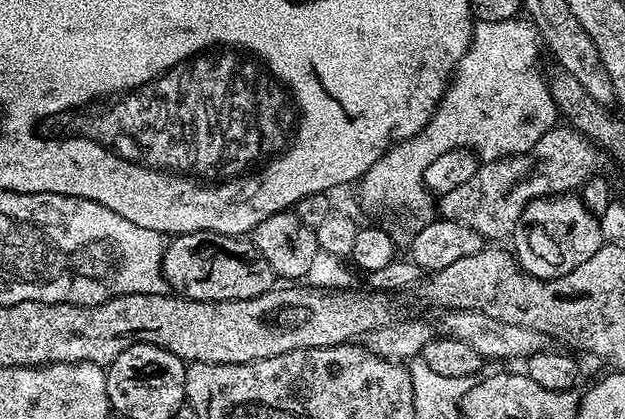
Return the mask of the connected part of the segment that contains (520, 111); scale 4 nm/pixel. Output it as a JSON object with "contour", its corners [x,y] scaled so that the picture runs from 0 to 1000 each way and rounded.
{"contour":[[[840,41],[814,43],[813,48],[787,48],[786,53],[758,55],[758,81],[752,88],[752,110],[747,112],[739,141],[733,146],[733,162],[726,169],[726,184],[720,189],[714,215],[707,222],[707,234],[701,241],[701,253],[694,263],[694,274],[685,286],[685,296],[672,313],[666,315],[666,325],[650,329],[643,339],[634,339],[622,358],[618,360],[614,375],[602,382],[602,391],[595,391],[595,401],[589,401],[589,411],[581,415],[576,432],[571,437],[570,451],[579,470],[579,482],[586,492],[594,492],[598,501],[651,501],[656,511],[675,511],[688,492],[691,465],[682,451],[682,403],[685,391],[691,391],[691,382],[698,382],[698,372],[710,372],[710,363],[718,358],[742,358],[747,356],[757,363],[766,379],[782,382],[795,377],[819,375],[824,368],[846,368],[859,337],[878,310],[890,301],[896,274],[893,258],[883,229],[880,227],[880,198],[875,179],[867,179],[867,167],[861,160],[861,119],[864,122],[864,93],[861,72],[854,55],[843,48]]]}

